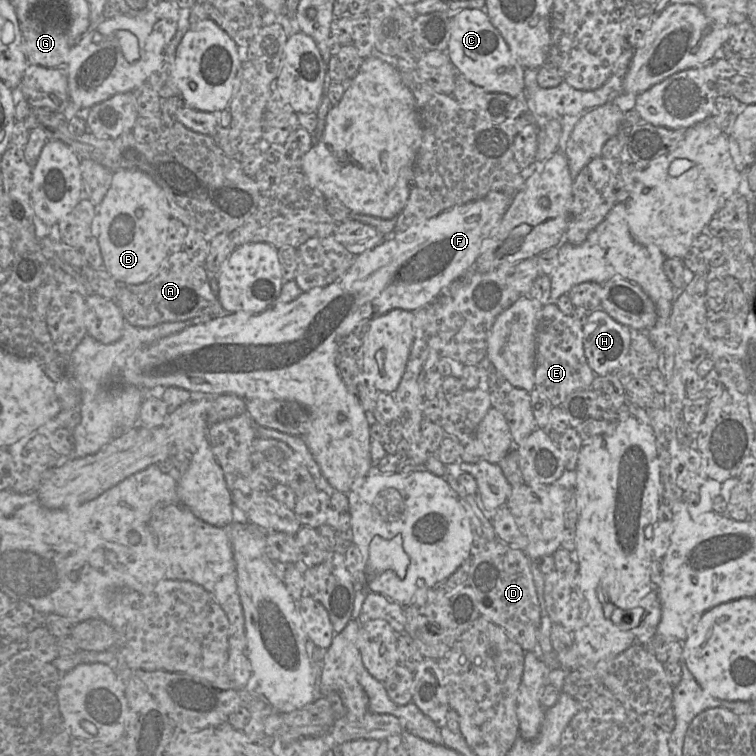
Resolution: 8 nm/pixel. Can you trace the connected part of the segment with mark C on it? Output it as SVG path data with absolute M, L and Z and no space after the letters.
M463 8L449 13L449 19L450 38L446 53L458 73L487 92L505 93L517 99L526 100L525 68L513 55L485 9Z

